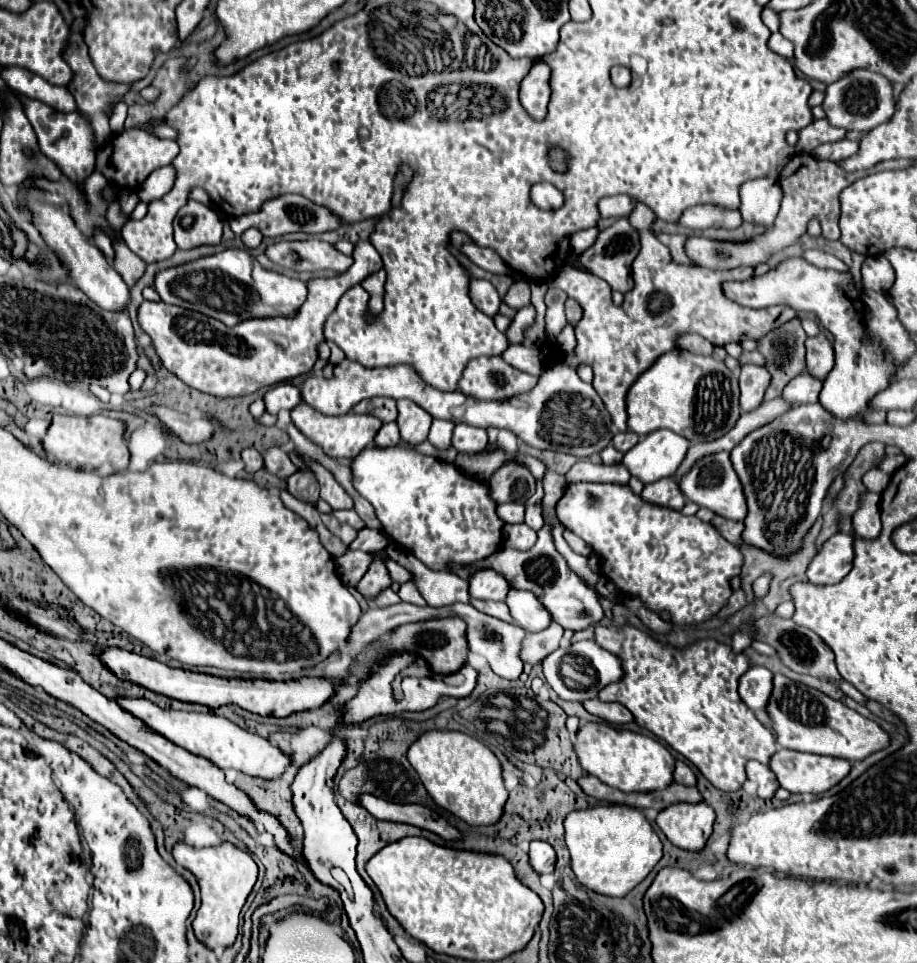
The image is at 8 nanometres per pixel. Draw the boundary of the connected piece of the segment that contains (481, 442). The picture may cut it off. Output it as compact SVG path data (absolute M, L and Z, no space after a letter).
M457 423L453 429L453 447L459 453L479 453L487 445L487 433L485 429L467 425L467 423Z

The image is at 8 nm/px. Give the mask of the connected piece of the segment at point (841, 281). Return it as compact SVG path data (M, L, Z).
M789 257L777 267L771 267L765 275L755 275L747 281L725 281L721 289L731 301L743 307L759 309L771 305L791 305L797 313L815 313L821 319L823 327L835 337L835 367L823 381L819 403L833 417L843 421L857 417L869 405L871 397L891 383L893 367L883 359L881 349L877 345L863 345L863 301L861 291L855 287L849 273L815 267L803 257Z

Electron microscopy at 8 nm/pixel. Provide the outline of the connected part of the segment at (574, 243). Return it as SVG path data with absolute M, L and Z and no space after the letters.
M591 227L586 230L578 231L571 235L570 237L570 245L573 252L576 254L580 254L585 249L588 249L591 246L591 243L595 241L595 237L597 237L597 233L599 230L597 227Z

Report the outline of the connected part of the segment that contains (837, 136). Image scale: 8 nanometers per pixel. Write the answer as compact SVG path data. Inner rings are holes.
M817 119L811 125L807 125L805 129L799 131L799 141L795 145L795 149L799 153L811 153L815 147L819 147L821 143L827 141L841 141L845 137L845 129L837 129L831 127L827 123L827 119Z

